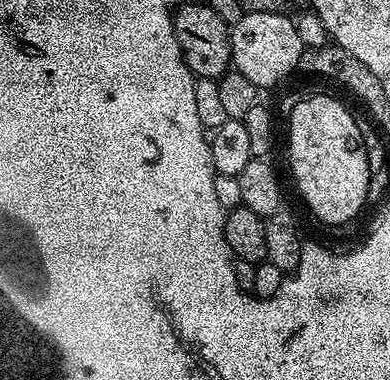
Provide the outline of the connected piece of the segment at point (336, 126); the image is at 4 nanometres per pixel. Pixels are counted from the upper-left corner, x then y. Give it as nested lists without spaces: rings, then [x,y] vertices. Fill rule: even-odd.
[[[315,93],[312,97],[307,97],[304,101],[299,101],[291,109],[291,130],[287,133],[287,157],[291,160],[291,177],[295,180],[295,185],[299,188],[299,193],[303,196],[305,204],[311,208],[311,213],[319,221],[324,221],[327,225],[343,225],[346,221],[351,221],[363,209],[363,204],[368,204],[369,198],[367,192],[371,186],[372,172],[371,162],[369,160],[368,146],[363,146],[363,133],[359,130],[359,125],[355,122],[355,117],[338,101],[335,97],[330,97],[327,93]]]

